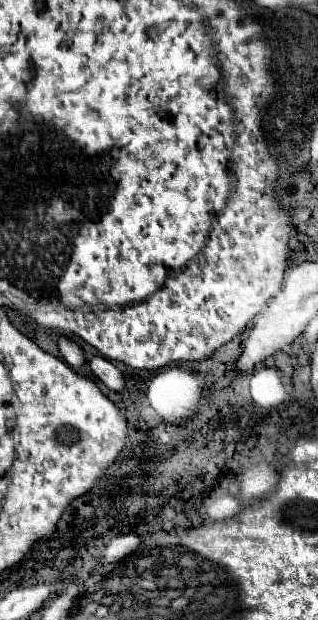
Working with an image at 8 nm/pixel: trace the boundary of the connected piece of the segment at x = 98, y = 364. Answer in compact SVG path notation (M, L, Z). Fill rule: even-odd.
M93 356L87 364L89 364L91 372L93 372L107 388L119 392L119 390L125 386L123 374L121 374L107 358L103 358L103 356Z

